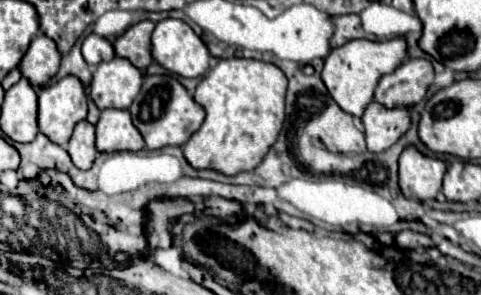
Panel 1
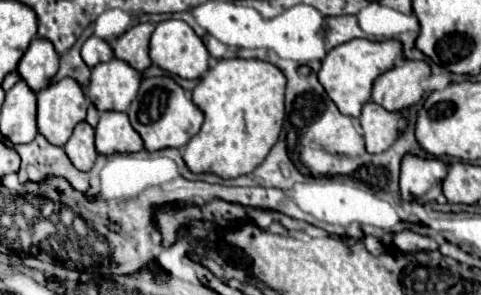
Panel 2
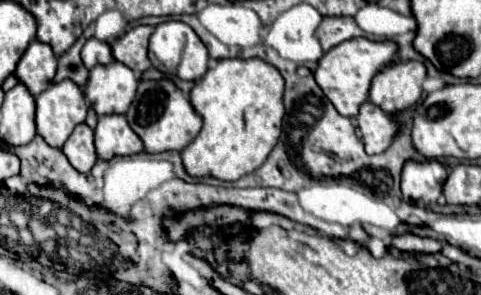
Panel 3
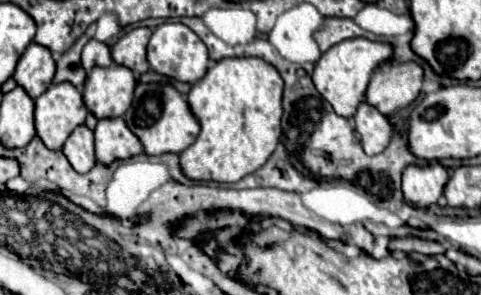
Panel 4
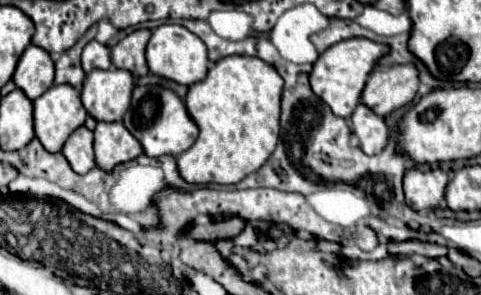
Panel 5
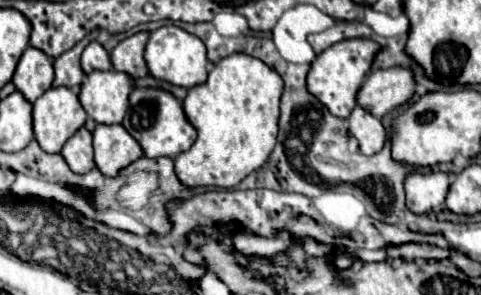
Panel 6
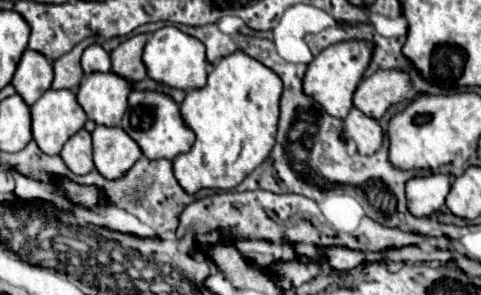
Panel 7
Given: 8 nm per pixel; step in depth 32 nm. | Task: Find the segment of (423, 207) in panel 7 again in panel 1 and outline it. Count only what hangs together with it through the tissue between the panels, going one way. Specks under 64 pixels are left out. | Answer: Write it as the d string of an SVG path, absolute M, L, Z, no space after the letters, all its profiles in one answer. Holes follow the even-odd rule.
M406 148L400 156L400 190L406 198L406 194L414 194L418 200L434 200L442 188L442 178L444 178L444 172L446 172L446 164L438 158L430 158L430 156L424 156L420 154L416 148Z

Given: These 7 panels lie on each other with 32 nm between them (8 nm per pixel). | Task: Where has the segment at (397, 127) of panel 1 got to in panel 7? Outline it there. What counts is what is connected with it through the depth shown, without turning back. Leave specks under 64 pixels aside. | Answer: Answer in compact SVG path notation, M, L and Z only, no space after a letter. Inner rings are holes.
M352 108L344 118L342 140L352 140L360 154L374 154L382 146L382 128L374 118L364 116L360 110Z

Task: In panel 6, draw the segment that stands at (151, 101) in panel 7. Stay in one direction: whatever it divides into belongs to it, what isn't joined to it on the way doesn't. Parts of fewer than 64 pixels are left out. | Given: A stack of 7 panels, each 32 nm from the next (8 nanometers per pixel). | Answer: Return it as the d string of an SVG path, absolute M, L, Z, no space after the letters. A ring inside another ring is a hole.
M134 88L130 94L130 110L126 112L122 126L126 132L142 146L144 156L148 158L176 158L180 152L186 152L194 140L196 130L184 116L182 102L178 102L172 94L158 88Z

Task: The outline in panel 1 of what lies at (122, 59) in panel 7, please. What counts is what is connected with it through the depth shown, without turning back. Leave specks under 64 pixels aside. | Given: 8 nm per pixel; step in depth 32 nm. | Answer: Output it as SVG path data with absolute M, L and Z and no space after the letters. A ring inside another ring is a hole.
M150 20L130 26L112 44L116 56L130 60L140 70L146 70L152 64L152 56L150 56L152 30L154 30L154 22L150 22Z

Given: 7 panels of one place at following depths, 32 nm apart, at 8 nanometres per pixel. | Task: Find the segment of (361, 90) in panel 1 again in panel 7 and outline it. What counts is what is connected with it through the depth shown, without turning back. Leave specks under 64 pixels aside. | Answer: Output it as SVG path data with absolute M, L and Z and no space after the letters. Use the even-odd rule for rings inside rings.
M340 42L324 48L306 68L302 88L304 94L316 100L330 116L334 118L344 118L352 110L352 94L362 80L364 70L368 68L372 56L372 44L370 42Z

